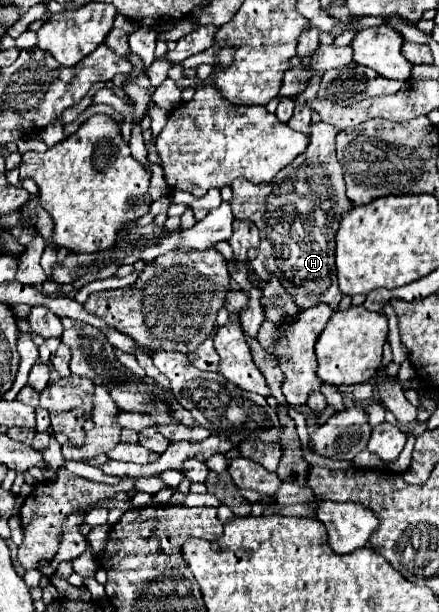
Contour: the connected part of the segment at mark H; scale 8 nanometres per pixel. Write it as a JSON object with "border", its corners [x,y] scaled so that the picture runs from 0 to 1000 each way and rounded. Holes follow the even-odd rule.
{"border":[[[740,199],[708,203],[708,222],[704,222],[708,232],[690,252],[681,252],[658,271],[649,271],[622,291],[622,297],[613,301],[572,297],[572,314],[595,314],[595,320],[604,320],[604,333],[617,337],[640,333],[640,320],[631,320],[631,307],[640,307],[640,301],[667,301],[667,307],[695,307],[695,327],[704,327],[704,337],[640,333],[640,340],[613,340],[613,337],[604,340],[604,333],[572,333],[567,294],[540,291],[526,301],[531,324],[522,333],[531,340],[531,353],[563,356],[581,363],[585,373],[604,373],[604,379],[595,379],[590,405],[581,408],[581,422],[567,425],[576,441],[604,458],[617,458],[617,451],[626,448],[645,464],[645,471],[663,477],[672,497],[690,507],[713,503],[722,497],[749,497],[759,507],[768,507],[781,487],[768,467],[768,444],[763,444],[763,379],[777,350],[795,346],[804,340],[804,330],[786,320],[781,281],[765,258],[765,222],[768,212]],[[654,278],[658,288],[677,291],[640,297],[640,284]]]}

